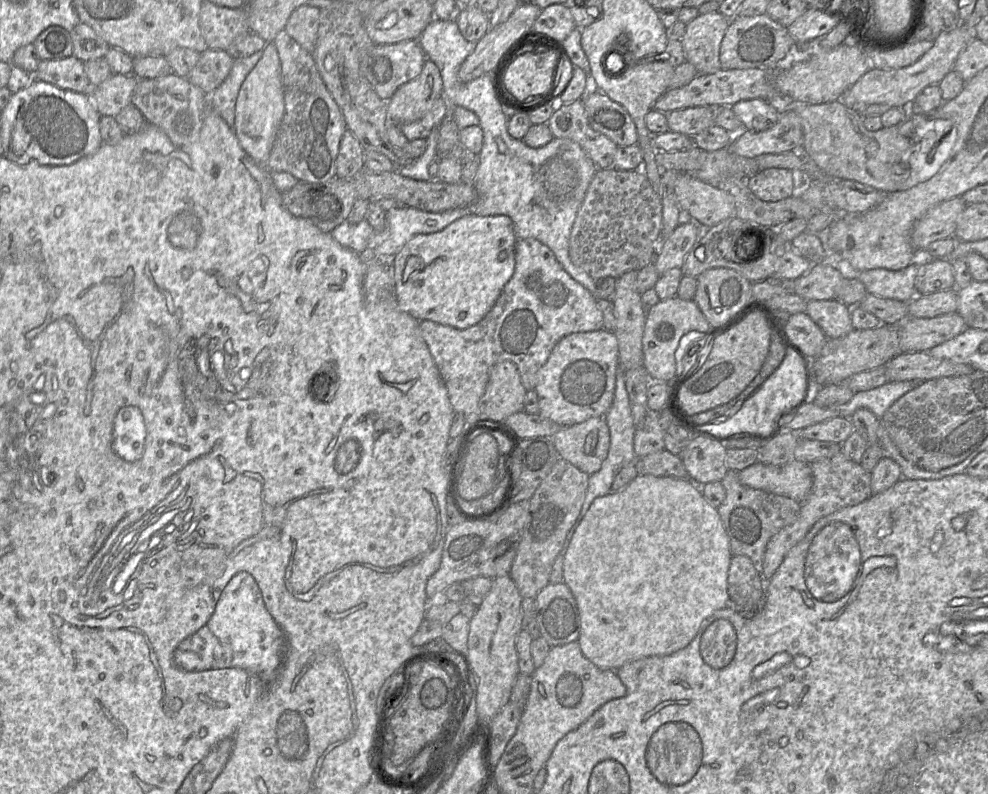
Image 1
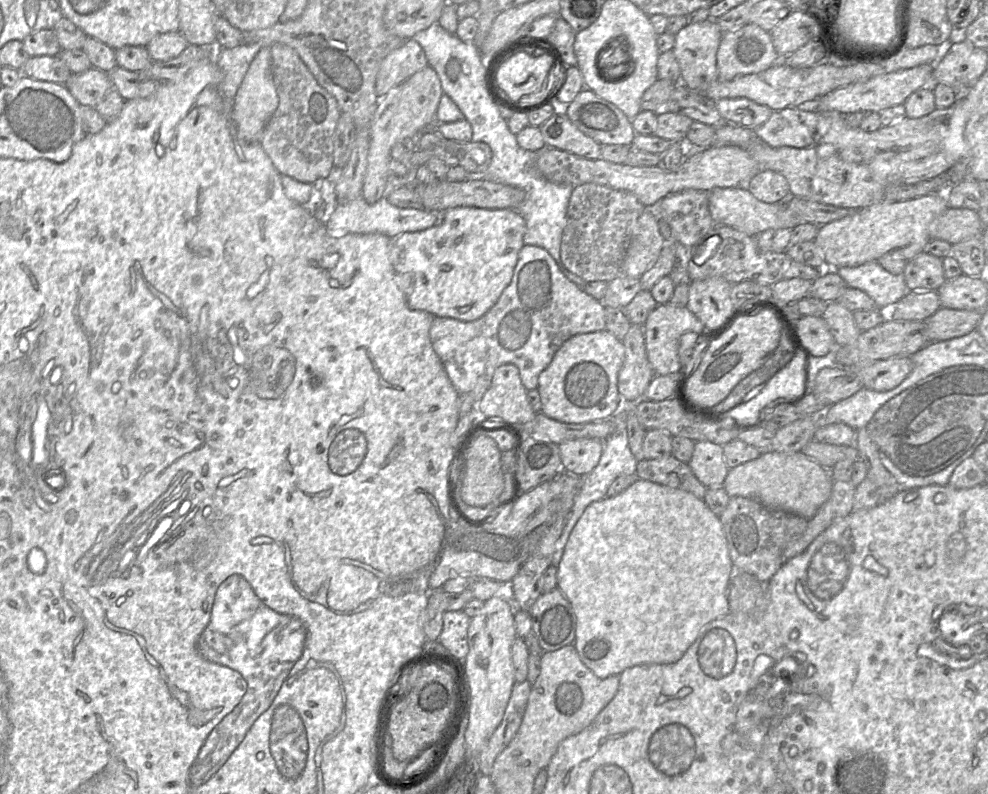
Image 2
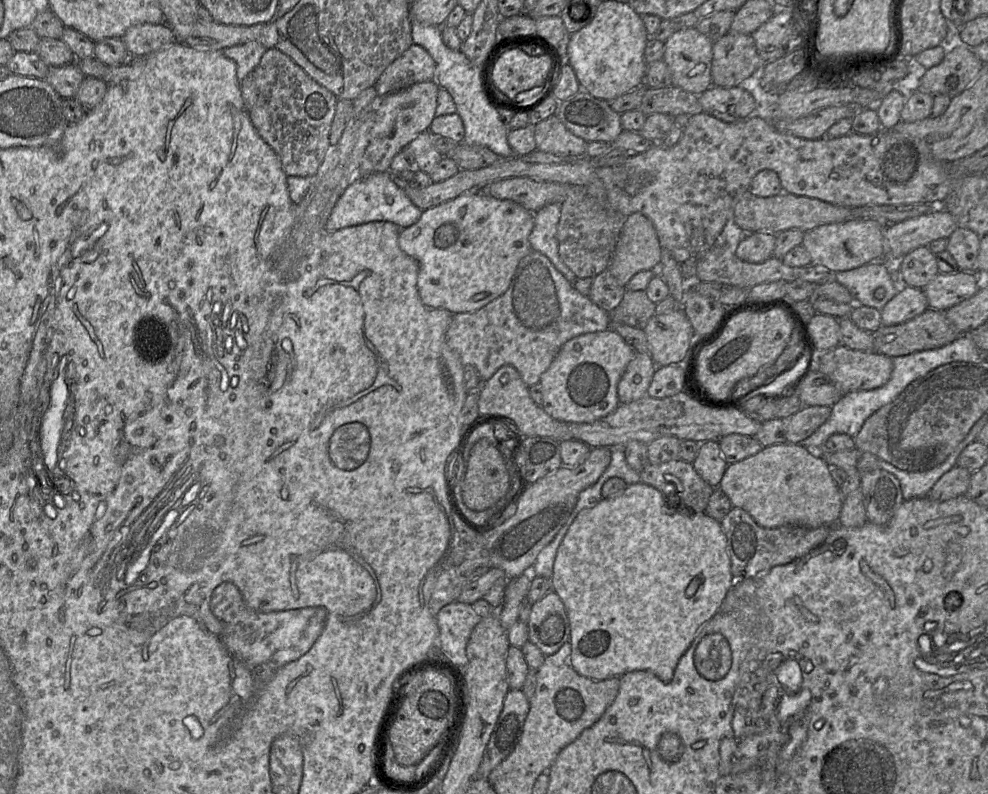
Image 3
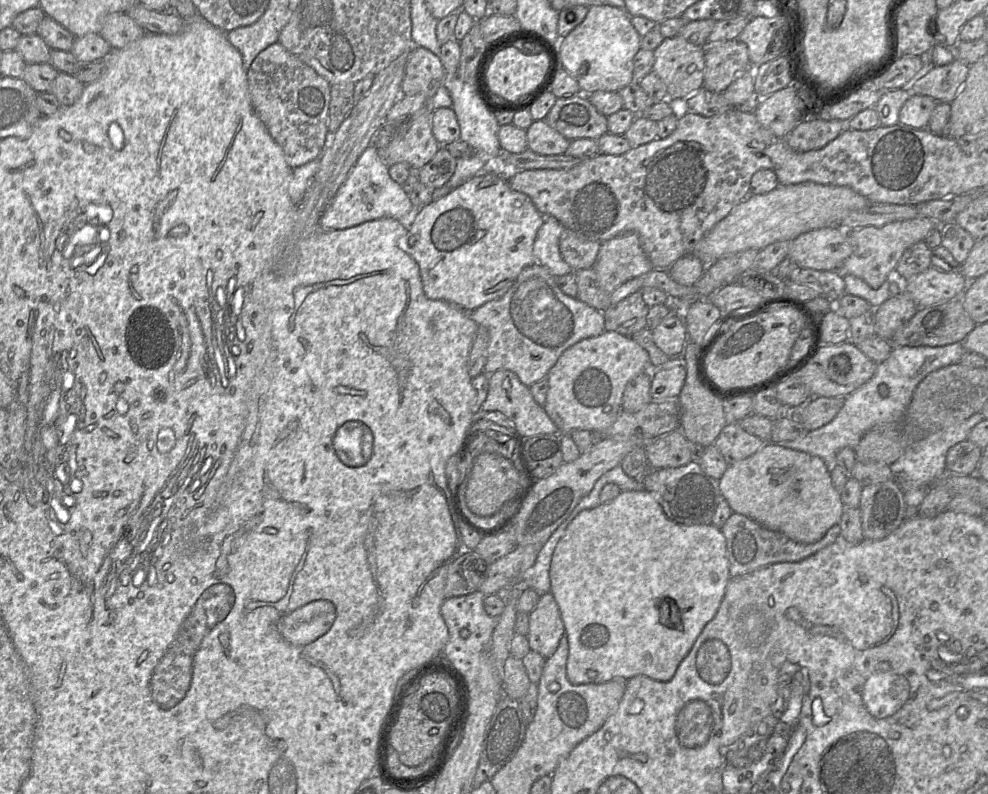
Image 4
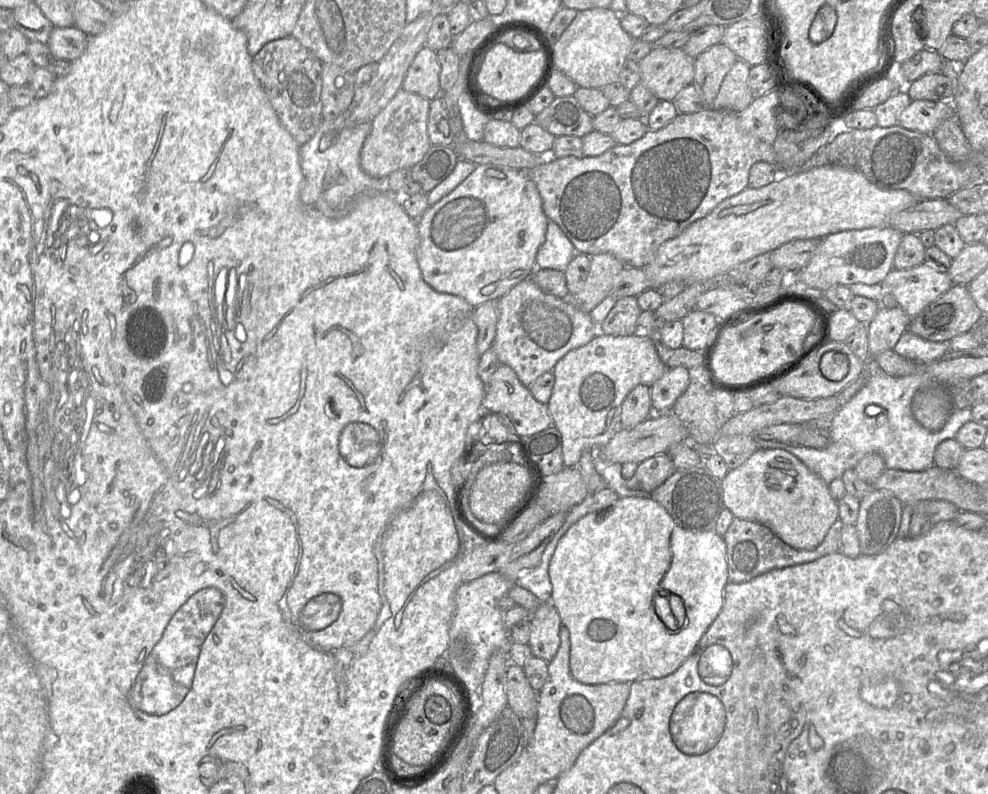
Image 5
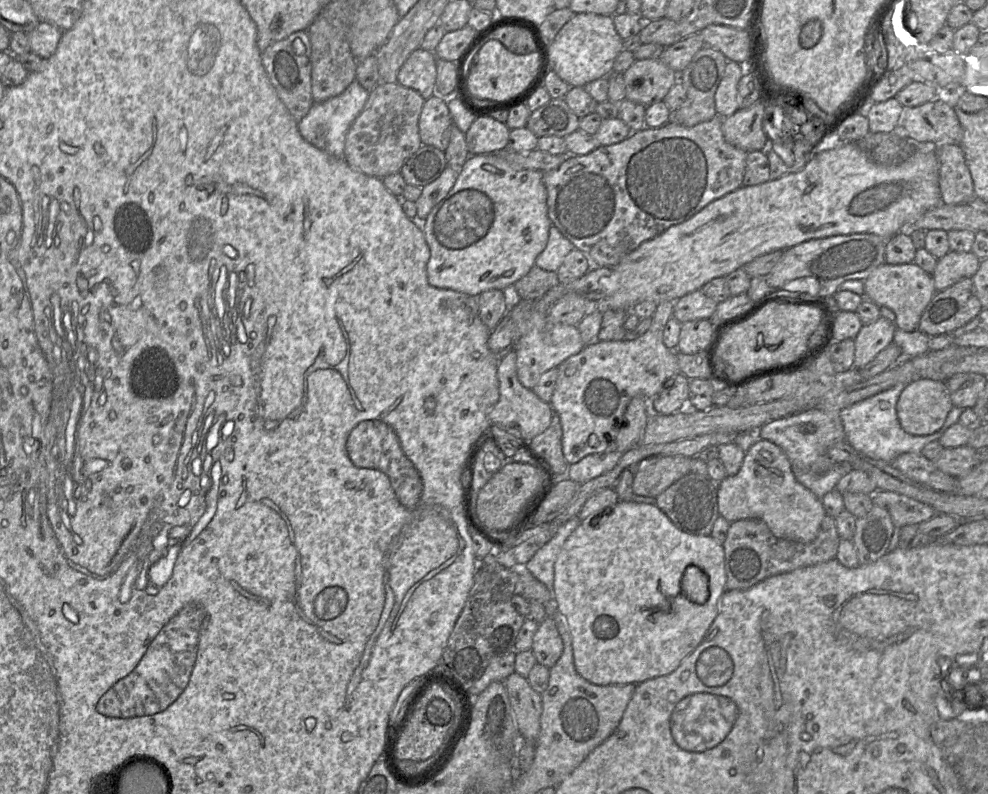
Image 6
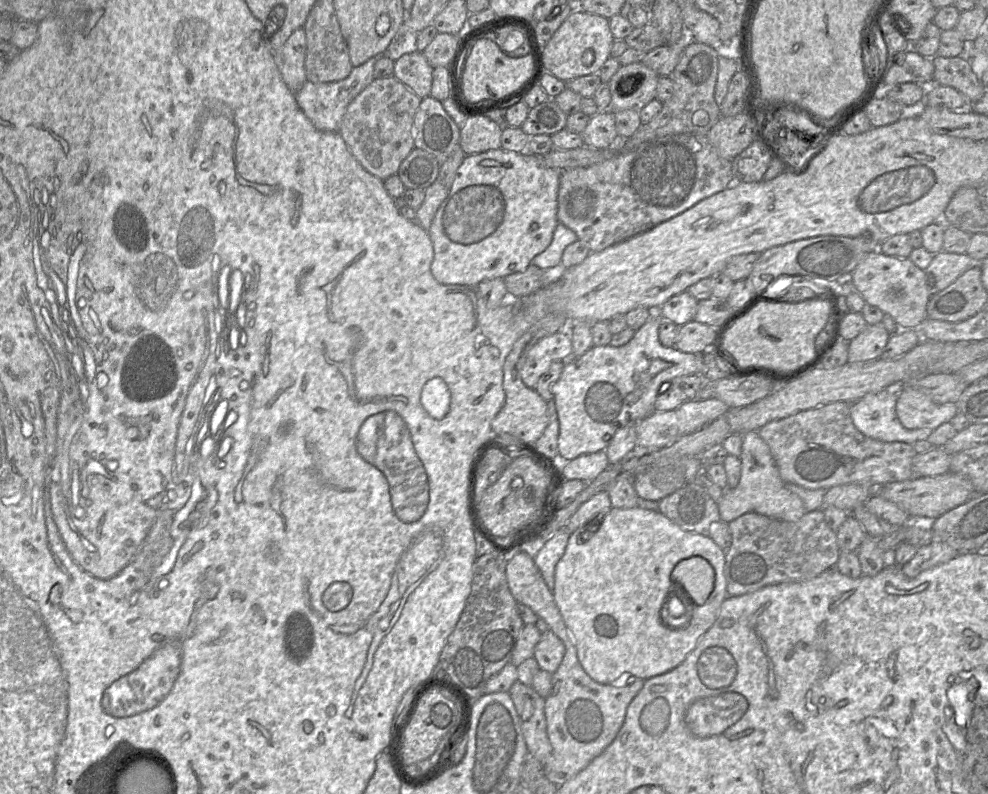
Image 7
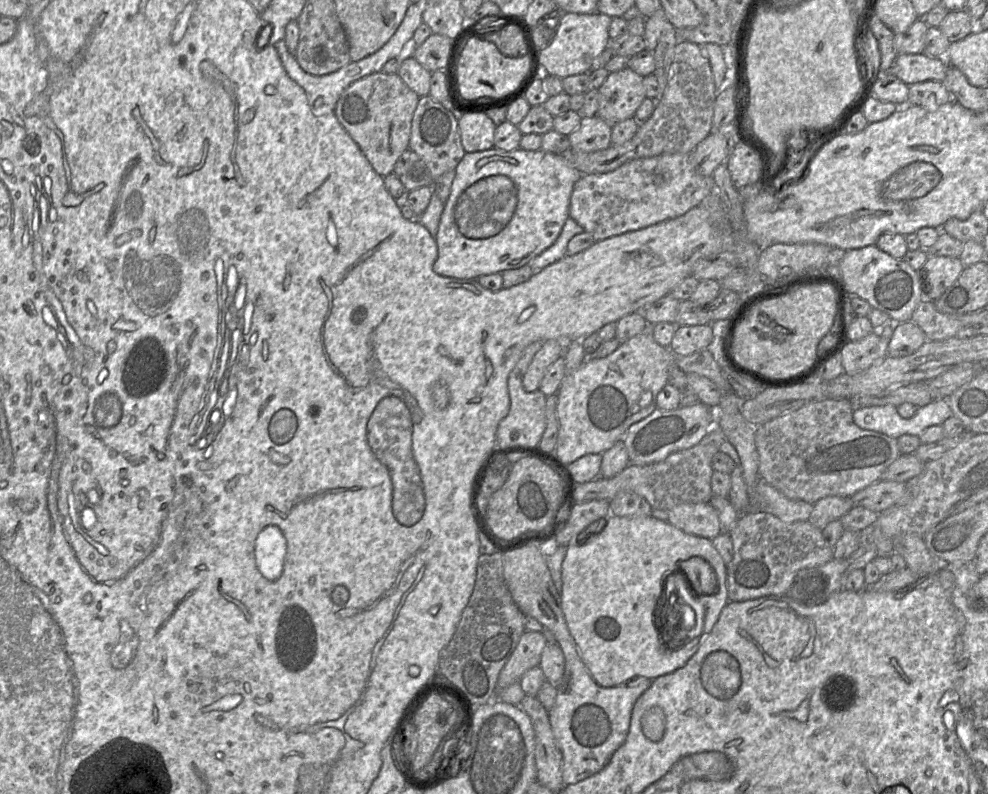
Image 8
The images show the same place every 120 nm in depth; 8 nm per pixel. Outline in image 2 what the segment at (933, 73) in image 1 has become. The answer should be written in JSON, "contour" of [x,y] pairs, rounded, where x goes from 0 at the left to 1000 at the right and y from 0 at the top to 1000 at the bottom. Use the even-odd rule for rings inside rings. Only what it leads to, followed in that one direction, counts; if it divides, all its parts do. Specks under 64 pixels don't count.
{"contour":[[[944,81],[904,89],[845,112],[825,127],[827,139],[845,139],[853,145],[868,141],[891,141],[896,136],[914,131],[927,113],[943,105]]]}

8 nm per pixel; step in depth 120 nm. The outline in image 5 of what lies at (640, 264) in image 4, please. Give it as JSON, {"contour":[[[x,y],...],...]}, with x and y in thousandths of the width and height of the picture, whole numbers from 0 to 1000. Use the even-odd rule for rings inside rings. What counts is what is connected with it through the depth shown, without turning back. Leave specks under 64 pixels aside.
{"contour":[[[610,319],[597,324],[597,340],[591,361],[576,378],[584,389],[597,394],[610,379],[626,356],[626,348],[634,334],[619,320]]]}

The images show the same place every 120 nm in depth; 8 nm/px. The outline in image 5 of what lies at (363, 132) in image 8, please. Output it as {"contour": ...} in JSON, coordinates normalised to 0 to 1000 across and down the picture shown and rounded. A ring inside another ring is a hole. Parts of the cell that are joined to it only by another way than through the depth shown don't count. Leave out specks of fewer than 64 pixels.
{"contour":[[[406,111],[392,134],[378,150],[376,165],[364,193],[364,208],[372,220],[391,227],[404,213],[416,213],[437,184],[433,166],[436,126]]]}

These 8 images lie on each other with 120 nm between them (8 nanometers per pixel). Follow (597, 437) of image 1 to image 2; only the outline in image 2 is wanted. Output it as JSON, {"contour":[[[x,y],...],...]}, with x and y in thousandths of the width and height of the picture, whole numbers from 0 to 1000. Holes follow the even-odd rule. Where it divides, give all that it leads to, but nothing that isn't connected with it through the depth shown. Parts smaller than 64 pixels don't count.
{"contour":[[[585,552],[570,557],[565,563],[570,592],[593,599],[604,587],[611,567],[611,555]]]}

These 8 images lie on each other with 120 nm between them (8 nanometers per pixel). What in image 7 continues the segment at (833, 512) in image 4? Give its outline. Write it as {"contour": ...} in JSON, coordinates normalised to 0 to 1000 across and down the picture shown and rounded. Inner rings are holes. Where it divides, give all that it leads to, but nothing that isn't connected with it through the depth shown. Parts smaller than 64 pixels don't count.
{"contour":[[[767,543],[755,544],[751,553],[749,605],[745,613],[734,615],[726,632],[729,655],[738,659],[754,646],[764,645],[788,655],[808,656],[816,640],[812,628],[796,613],[776,558]]]}

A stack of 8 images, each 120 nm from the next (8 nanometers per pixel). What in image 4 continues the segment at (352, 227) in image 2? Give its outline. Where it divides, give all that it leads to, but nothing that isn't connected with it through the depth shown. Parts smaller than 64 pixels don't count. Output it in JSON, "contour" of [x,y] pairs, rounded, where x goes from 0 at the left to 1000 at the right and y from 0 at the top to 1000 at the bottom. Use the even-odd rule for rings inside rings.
{"contour":[[[376,175],[374,183],[364,195],[352,224],[343,237],[335,258],[324,277],[324,286],[331,291],[355,287],[371,278],[399,275],[413,278],[420,267],[414,246],[394,219],[394,209],[384,196]]]}

